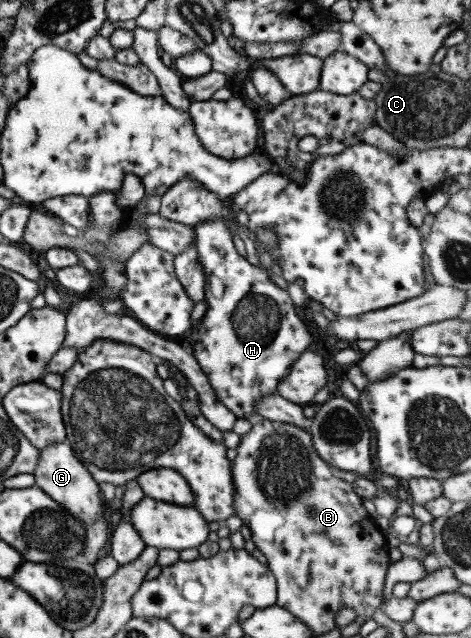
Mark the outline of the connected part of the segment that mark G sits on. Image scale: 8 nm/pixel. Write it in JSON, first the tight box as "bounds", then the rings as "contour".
{"bounds":[32,443,102,528],"contour":[[[48,443],[46,447],[38,449],[36,467],[32,471],[34,485],[38,486],[50,499],[59,503],[70,515],[74,515],[86,528],[96,521],[96,517],[102,514],[101,492],[98,484],[90,475],[90,472],[76,459],[70,444]]]}

